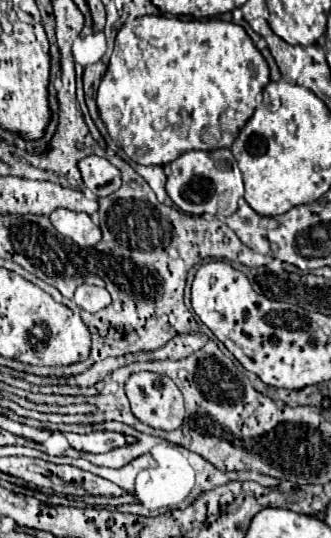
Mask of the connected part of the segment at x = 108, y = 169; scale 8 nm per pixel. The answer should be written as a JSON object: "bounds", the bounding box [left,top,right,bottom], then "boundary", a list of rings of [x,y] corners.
{"bounds":[79,155,121,197],"boundary":[[[91,155],[81,159],[79,171],[83,175],[83,181],[87,189],[99,191],[97,197],[107,197],[115,193],[121,187],[121,173],[115,165],[111,165],[107,159]]]}

